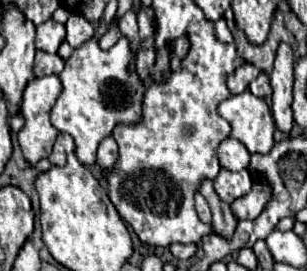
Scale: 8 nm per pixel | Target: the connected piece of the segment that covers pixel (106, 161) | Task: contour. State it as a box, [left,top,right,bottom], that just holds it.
[97,137,119,169]

